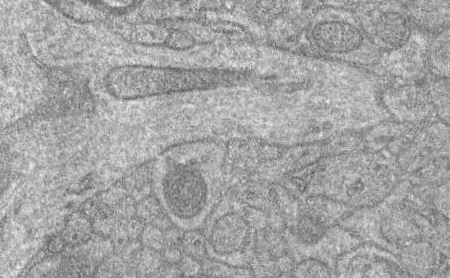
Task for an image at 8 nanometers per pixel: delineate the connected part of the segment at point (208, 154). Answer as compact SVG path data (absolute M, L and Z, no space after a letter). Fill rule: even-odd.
M214 140L182 143L166 149L149 164L152 195L173 226L183 233L201 230L224 193L222 166L226 161L226 146Z

